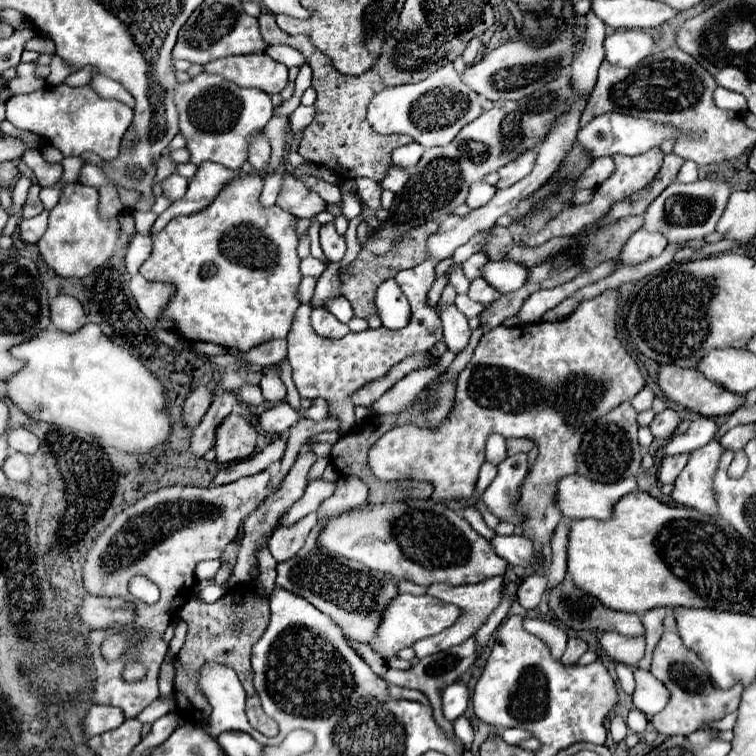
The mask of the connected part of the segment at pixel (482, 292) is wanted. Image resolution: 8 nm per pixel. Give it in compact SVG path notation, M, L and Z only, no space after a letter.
M474 279L474 281L470 283L468 297L470 297L472 301L478 301L478 303L488 305L488 303L496 301L496 299L500 297L500 293L498 293L496 289L492 289L484 279Z

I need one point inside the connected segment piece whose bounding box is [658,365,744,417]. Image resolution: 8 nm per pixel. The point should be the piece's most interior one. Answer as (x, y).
(685, 386)

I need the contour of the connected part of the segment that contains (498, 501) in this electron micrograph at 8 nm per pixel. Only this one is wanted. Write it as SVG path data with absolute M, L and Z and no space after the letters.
M526 453L506 457L498 465L496 479L490 483L490 487L482 495L482 501L486 503L486 507L502 521L510 521L514 525L518 525L518 521L520 521L512 501L514 501L518 485L526 477L526 471L528 471L528 455Z

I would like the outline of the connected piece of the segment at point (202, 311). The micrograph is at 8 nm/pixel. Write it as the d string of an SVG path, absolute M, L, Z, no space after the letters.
M234 179L204 211L176 217L162 231L152 233L152 255L140 267L140 275L148 281L170 281L176 285L176 295L164 309L162 317L172 319L176 331L186 341L210 341L220 347L246 353L256 345L272 339L284 339L288 335L294 311L300 305L296 297L302 281L300 257L296 255L298 219L276 205L264 209L258 203L260 193L260 179Z

